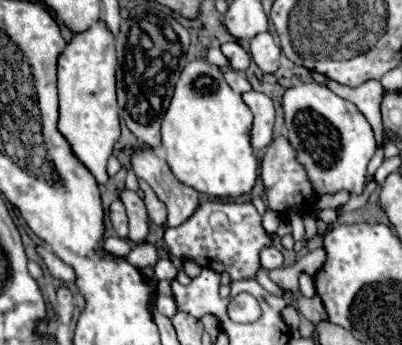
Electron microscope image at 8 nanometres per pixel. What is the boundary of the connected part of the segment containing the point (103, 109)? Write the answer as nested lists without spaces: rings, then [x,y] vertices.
[[[104,21],[72,35],[66,49],[58,55],[58,95],[60,121],[58,129],[68,139],[74,155],[92,171],[98,183],[106,183],[106,161],[120,137],[120,119],[116,105],[116,51],[114,35]]]

